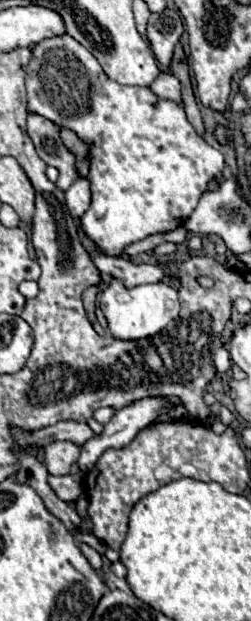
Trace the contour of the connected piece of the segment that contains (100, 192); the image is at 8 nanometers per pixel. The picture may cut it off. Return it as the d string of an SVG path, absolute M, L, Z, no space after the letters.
M68 34L46 38L32 50L32 60L26 68L28 112L74 130L80 140L90 144L92 164L88 180L92 204L80 218L80 224L92 242L110 256L122 256L126 246L144 240L150 234L170 232L182 226L196 208L208 182L214 176L220 176L224 168L224 156L196 134L186 120L184 108L156 96L146 86L122 86L110 80L96 58Z

